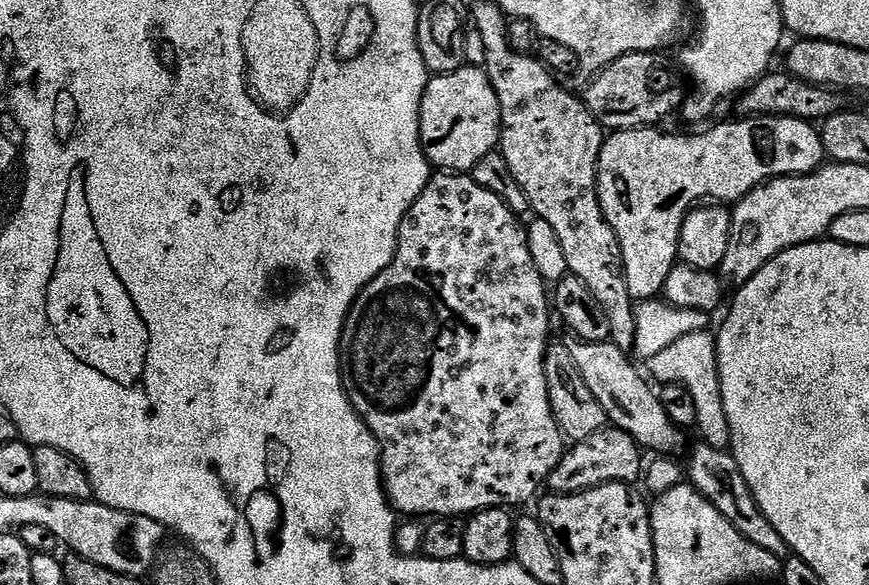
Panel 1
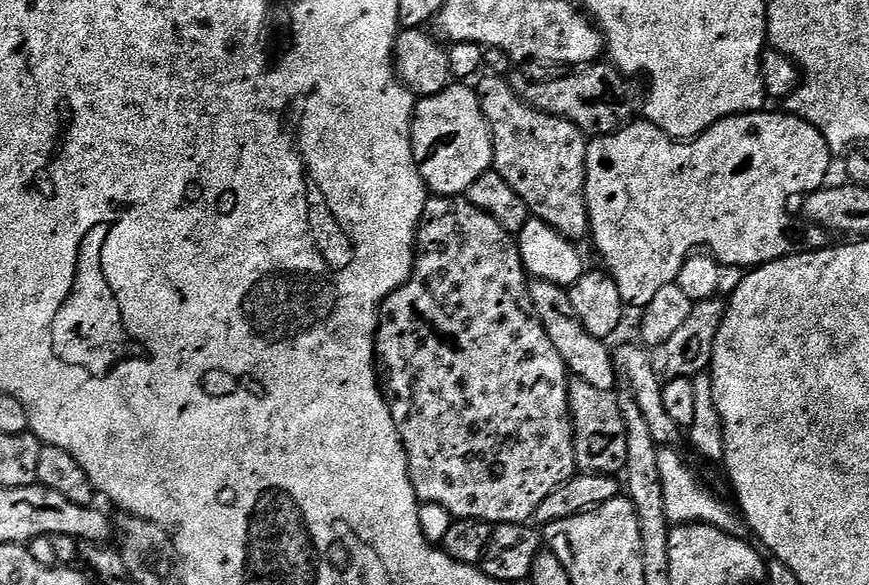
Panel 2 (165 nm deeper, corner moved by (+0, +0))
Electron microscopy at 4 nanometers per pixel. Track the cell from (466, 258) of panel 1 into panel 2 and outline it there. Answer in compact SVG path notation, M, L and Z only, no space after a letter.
M433 195L426 202L424 213L420 219L420 228L416 231L416 261L412 267L412 277L401 288L390 293L383 304L380 305L380 324L376 327L376 371L379 383L382 385L382 391L388 402L388 409L392 411L394 426L398 430L398 434L402 438L402 446L406 450L408 473L410 474L410 482L414 486L414 494L421 504L446 506L448 513L458 520L485 520L486 523L493 526L497 524L528 524L535 517L538 506L542 506L542 502L546 502L549 494L562 487L566 481L571 480L578 472L576 455L574 454L574 438L572 437L572 415L570 414L570 402L568 401L570 373L568 367L564 364L564 359L558 354L558 350L554 350L554 342L550 342L550 338L534 310L534 302L530 298L530 290L528 289L529 283L530 277L524 270L524 263L520 257L520 246L517 237L513 233L506 231L498 222L494 222L494 218L490 218L490 214L478 210L478 206L474 206L464 196Z

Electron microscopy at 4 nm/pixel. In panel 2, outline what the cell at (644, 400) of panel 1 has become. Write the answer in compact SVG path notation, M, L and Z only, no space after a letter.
M533 279L528 285L530 298L534 302L534 310L550 338L554 342L554 350L564 359L565 366L575 379L590 382L600 392L608 394L615 384L618 384L618 373L614 352L605 341L594 338L582 322L578 322L578 313L570 303L567 291L561 285L551 284L545 280Z

